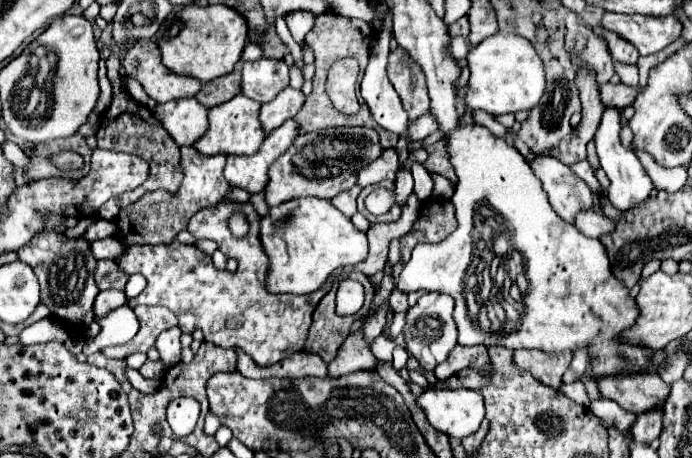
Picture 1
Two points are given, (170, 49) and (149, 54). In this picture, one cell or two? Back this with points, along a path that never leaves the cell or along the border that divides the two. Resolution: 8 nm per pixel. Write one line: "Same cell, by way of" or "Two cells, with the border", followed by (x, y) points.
Two cells, with the border (154, 38), (160, 49), (162, 64), (170, 72), (185, 77), (197, 78), (197, 81), (203, 83)

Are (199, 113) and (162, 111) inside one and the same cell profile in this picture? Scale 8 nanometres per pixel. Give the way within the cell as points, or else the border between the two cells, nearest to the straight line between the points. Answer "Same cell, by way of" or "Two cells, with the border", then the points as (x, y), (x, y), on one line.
Same cell, by way of (182, 121), (165, 114)

